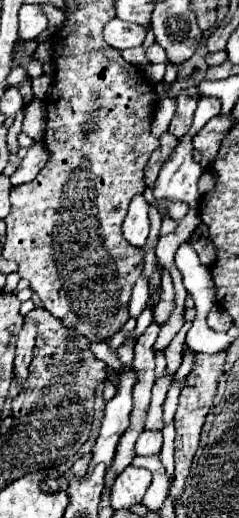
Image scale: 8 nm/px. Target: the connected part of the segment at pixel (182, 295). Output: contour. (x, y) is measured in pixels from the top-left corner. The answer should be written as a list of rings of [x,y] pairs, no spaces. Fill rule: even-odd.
[[[170,271],[170,275],[172,275],[172,281],[174,281],[174,289],[176,289],[174,309],[172,309],[168,321],[166,321],[166,323],[162,325],[162,329],[160,329],[160,335],[158,335],[158,339],[156,339],[156,351],[168,347],[168,343],[174,339],[174,335],[176,335],[176,333],[182,329],[182,325],[184,325],[184,299],[186,299],[188,291],[184,289],[182,277],[180,277],[178,271]]]

